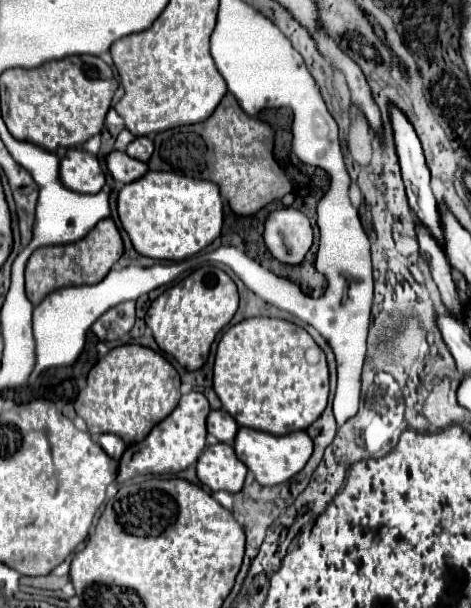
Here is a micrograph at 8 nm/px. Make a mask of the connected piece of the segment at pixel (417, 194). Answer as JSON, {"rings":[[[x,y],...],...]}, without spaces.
{"rings":[[[392,107],[390,117],[392,117],[392,127],[394,127],[394,137],[396,137],[396,149],[398,149],[398,159],[400,159],[400,167],[402,167],[402,179],[404,179],[404,185],[406,185],[406,195],[408,195],[408,201],[410,201],[410,209],[414,211],[418,223],[424,225],[430,231],[430,235],[436,239],[436,243],[440,247],[444,247],[444,231],[442,231],[438,201],[436,201],[436,197],[434,197],[434,193],[430,189],[430,171],[426,167],[418,135],[410,127],[410,123],[404,119],[402,111],[398,111],[396,107]]]}

